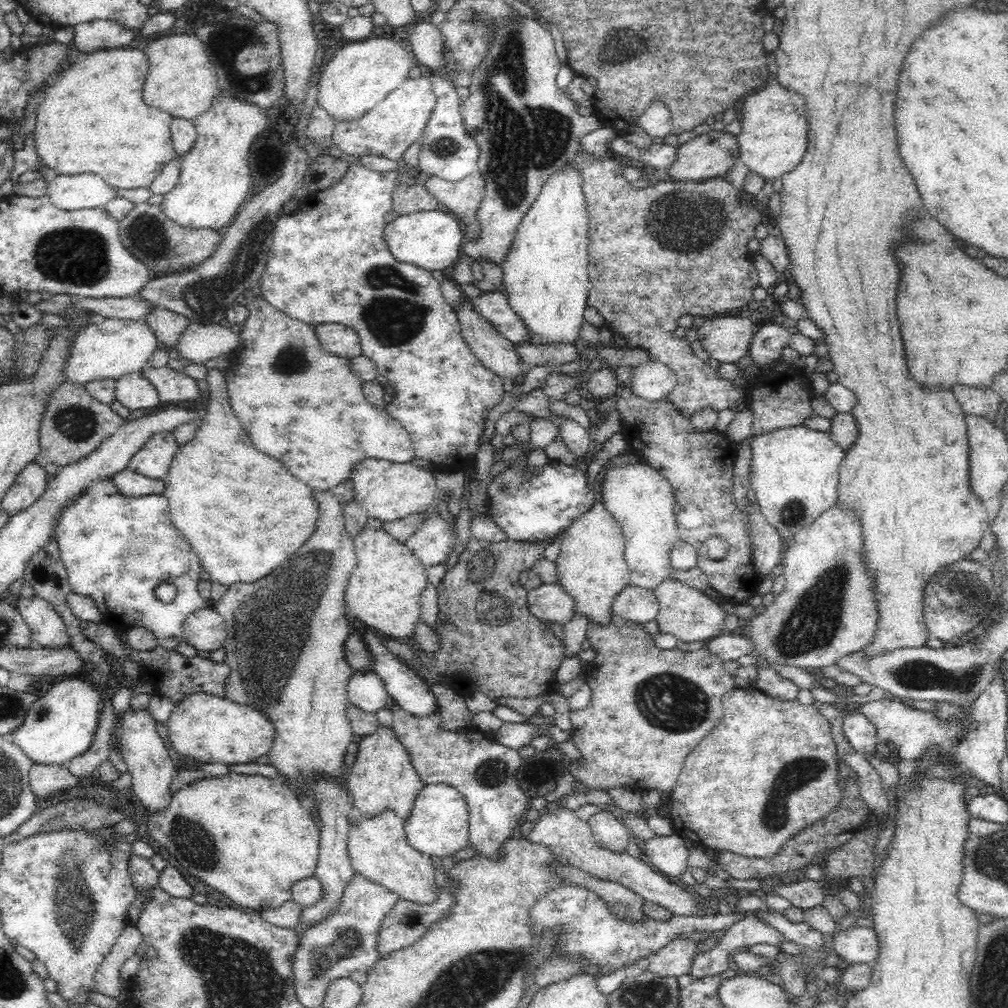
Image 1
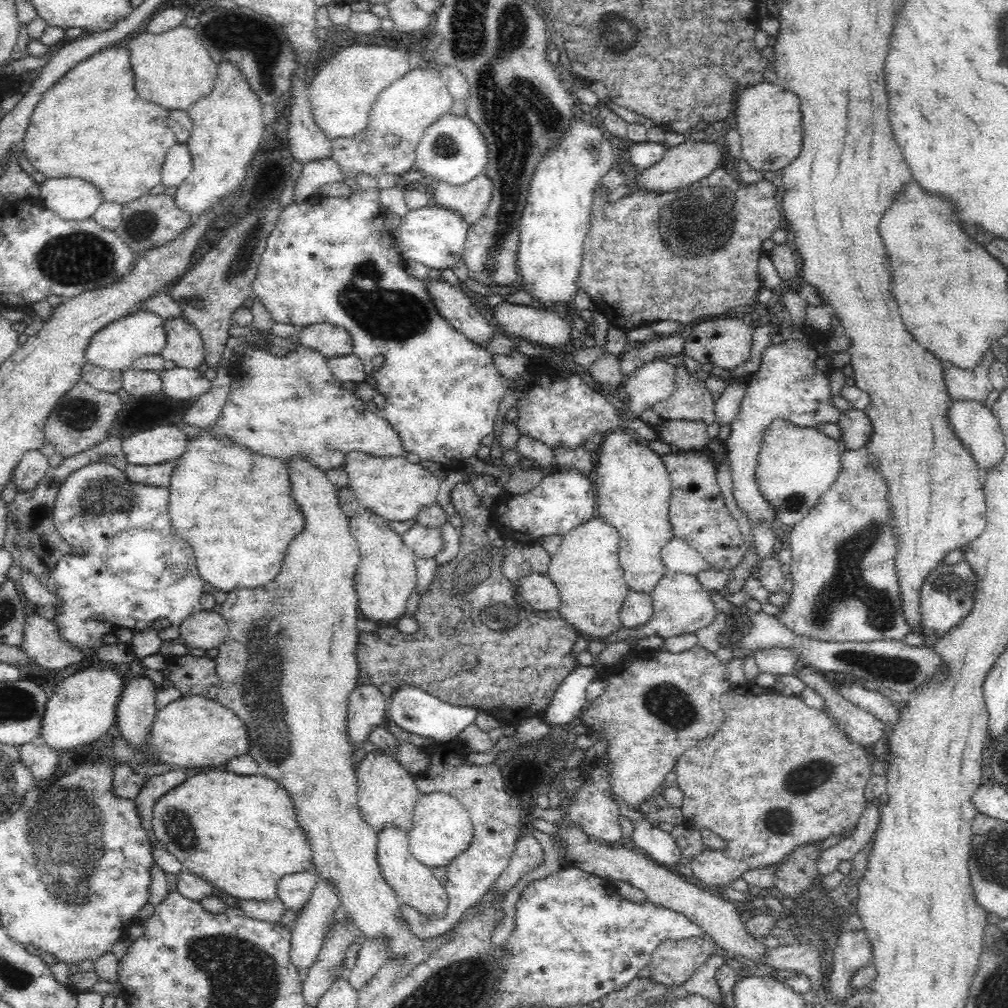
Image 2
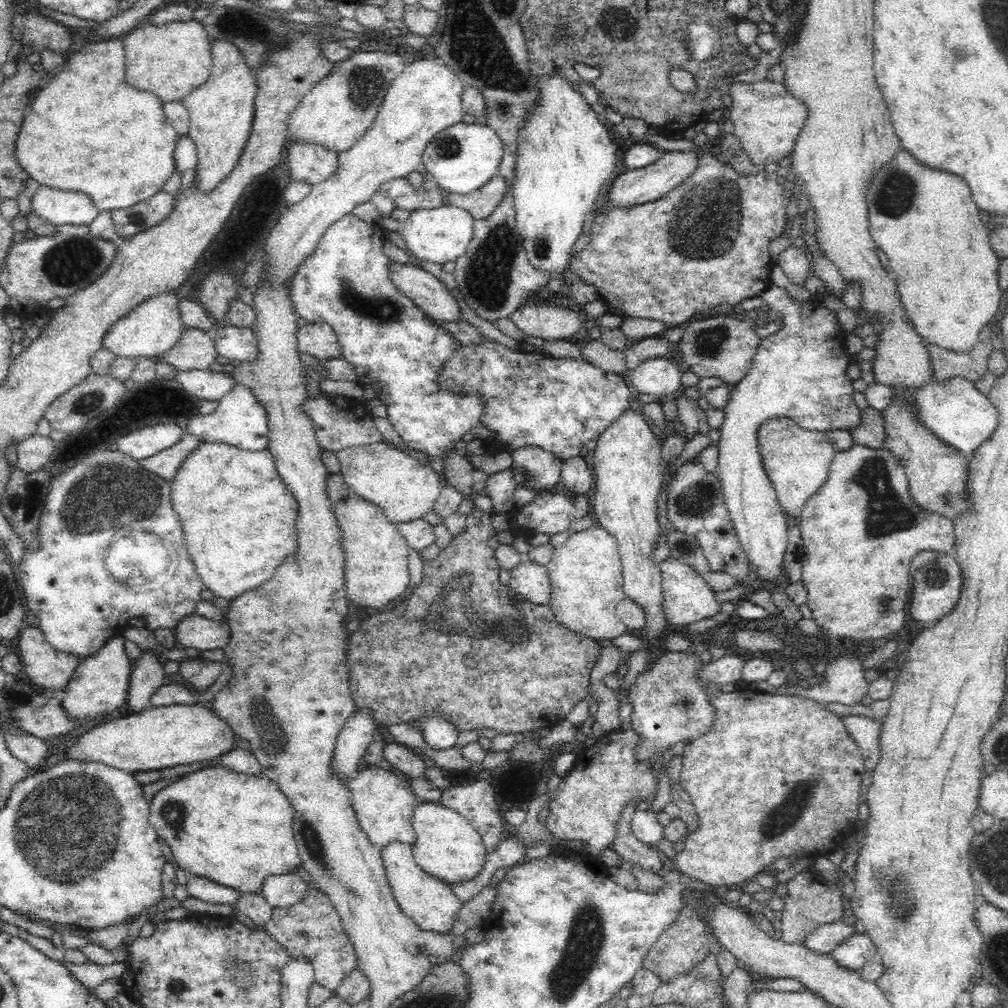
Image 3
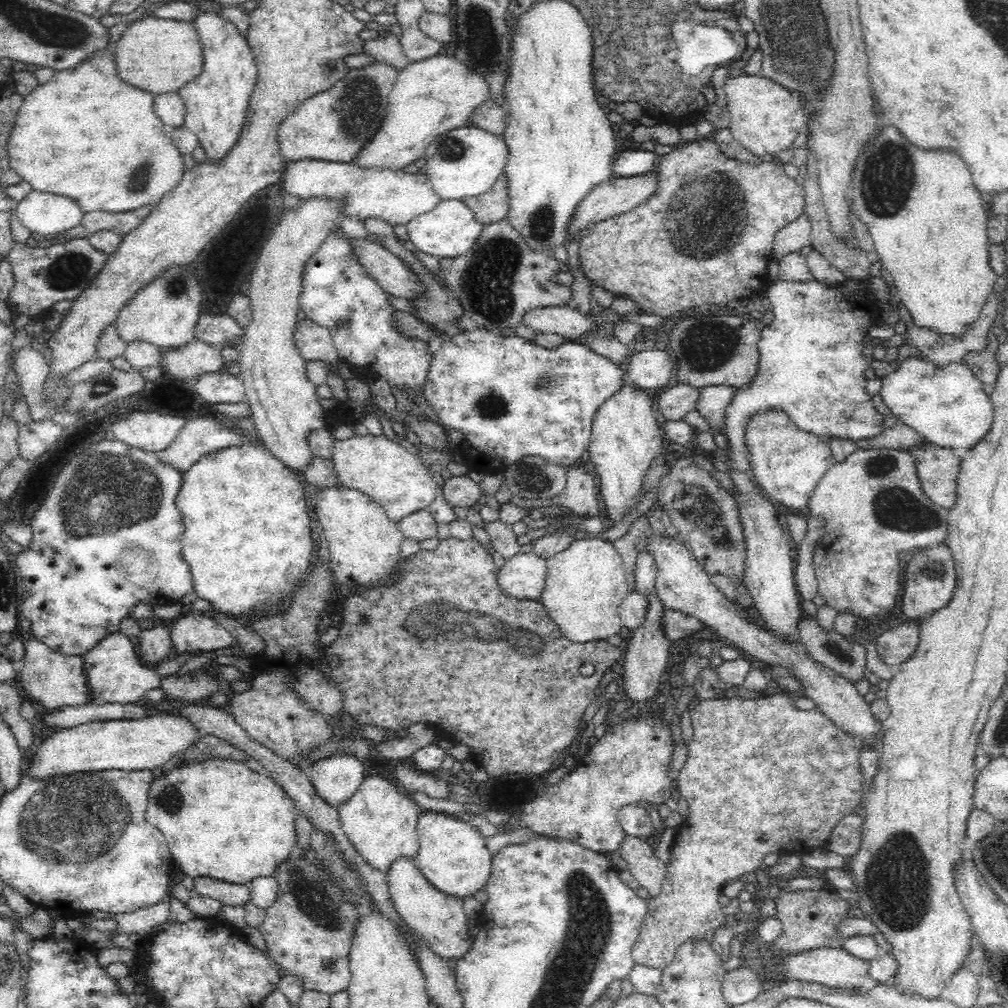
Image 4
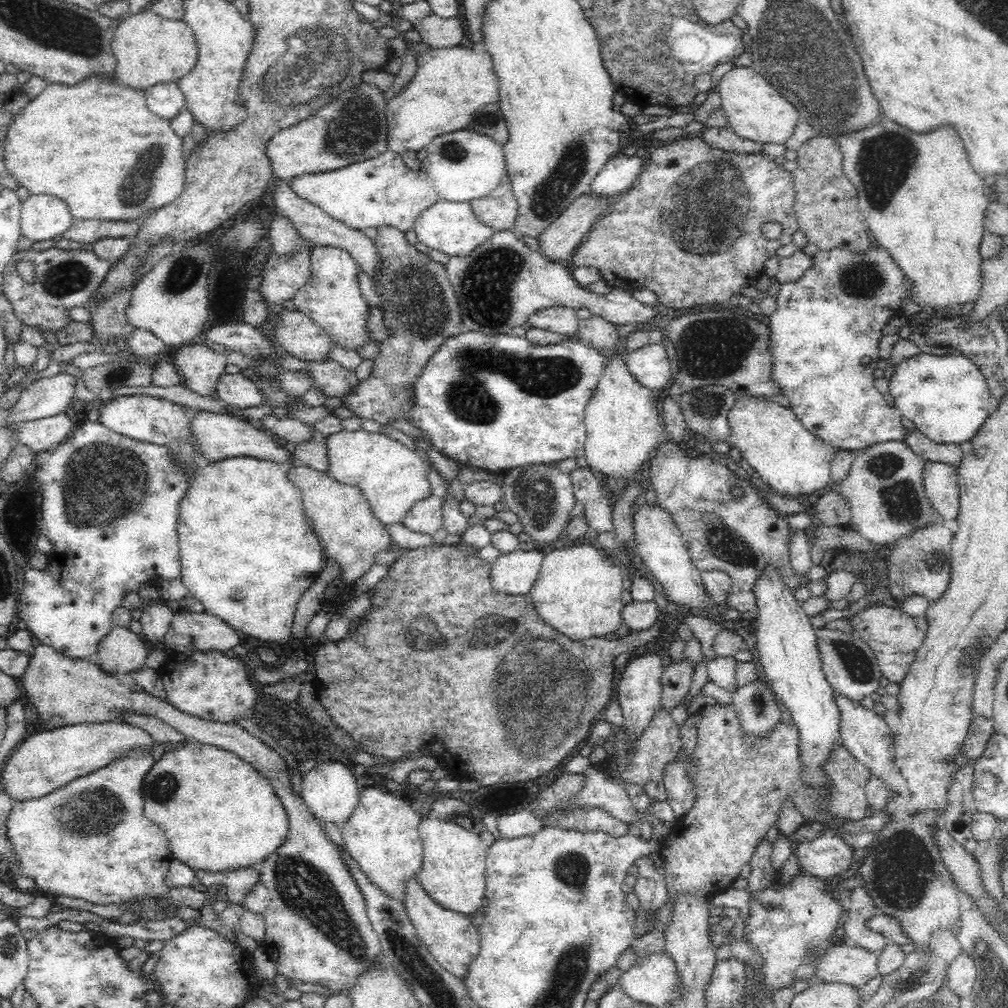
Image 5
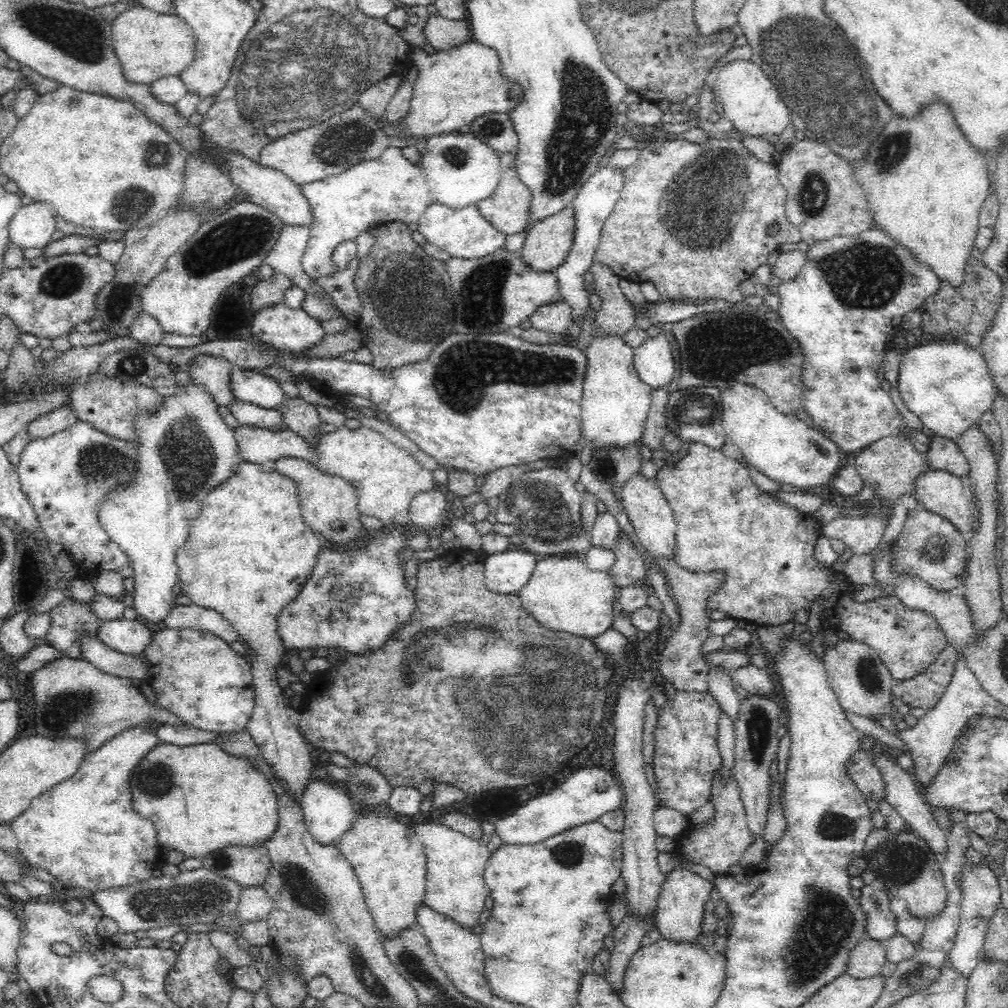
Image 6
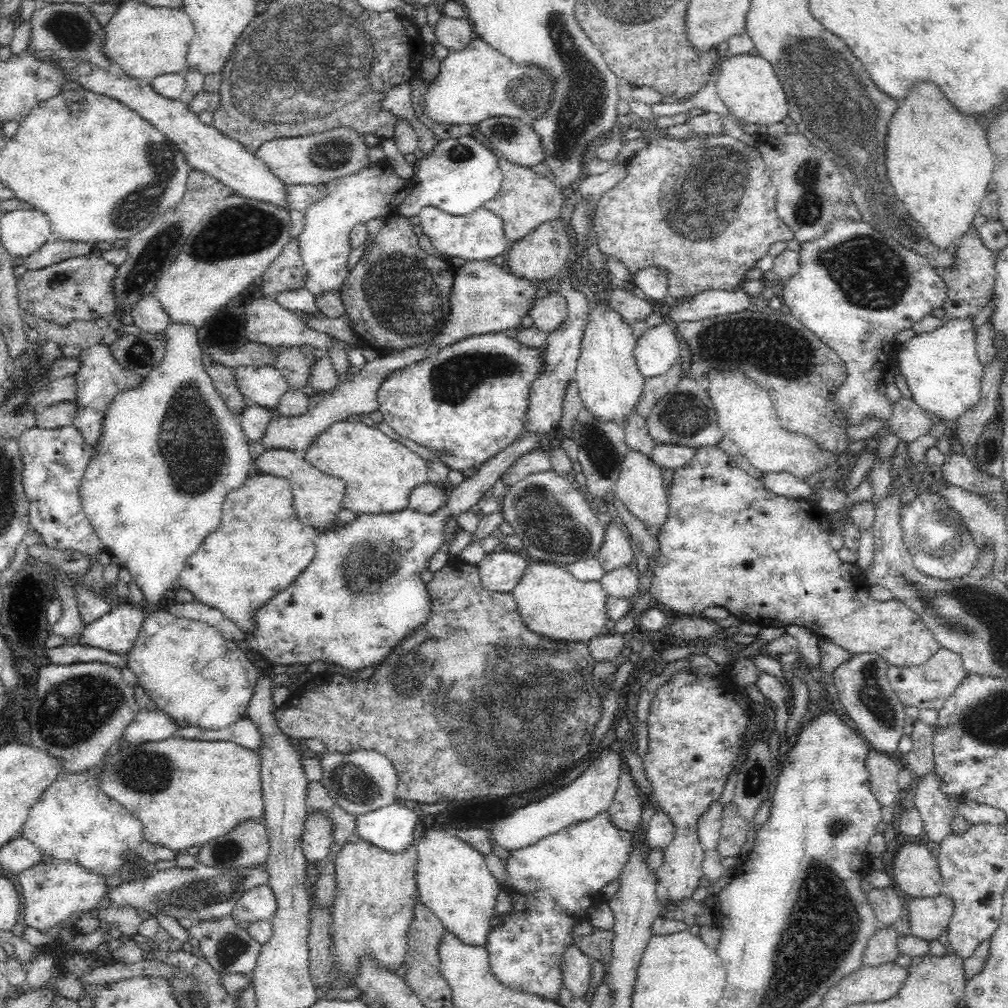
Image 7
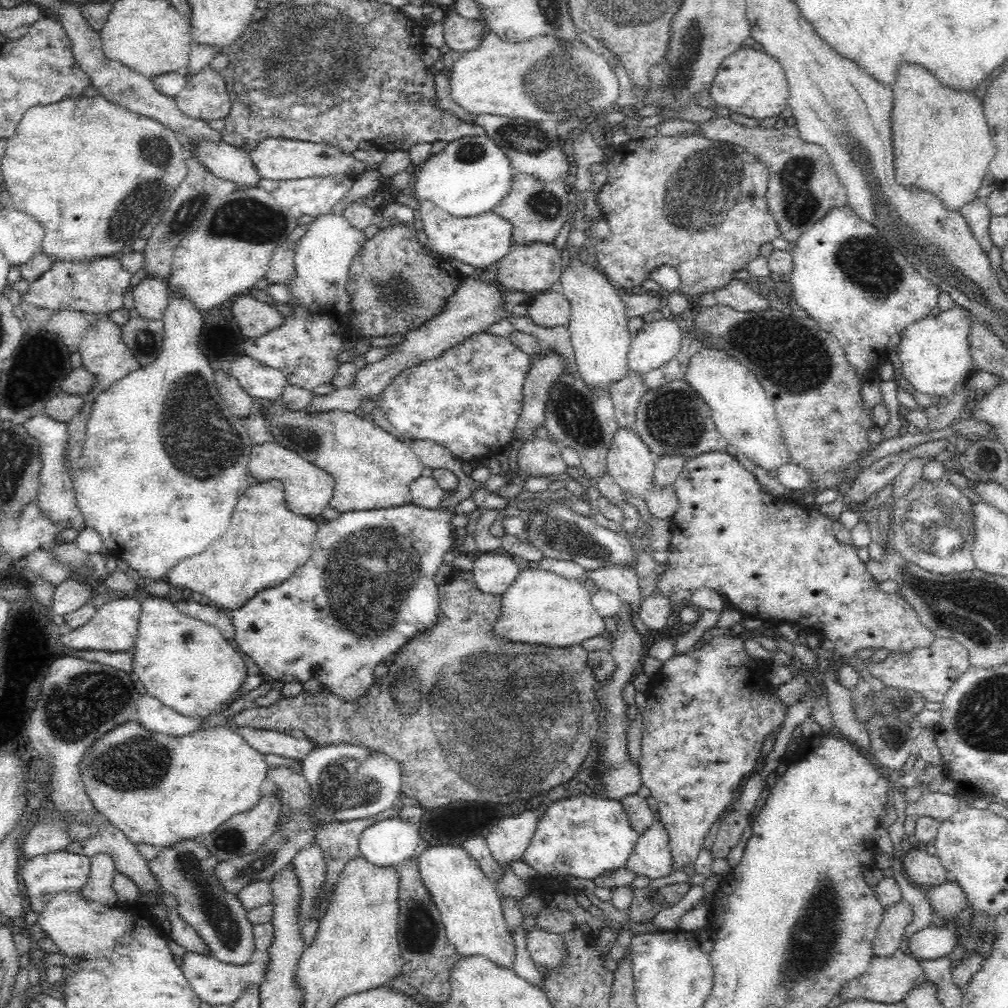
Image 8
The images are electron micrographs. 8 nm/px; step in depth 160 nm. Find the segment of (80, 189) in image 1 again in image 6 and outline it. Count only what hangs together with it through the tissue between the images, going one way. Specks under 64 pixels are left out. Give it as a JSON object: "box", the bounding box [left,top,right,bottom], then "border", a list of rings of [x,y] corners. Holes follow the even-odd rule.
{"box":[10,202,58,248],"border":[[[32,202],[14,214],[10,222],[12,244],[20,248],[46,247],[58,235],[55,209],[49,203]]]}

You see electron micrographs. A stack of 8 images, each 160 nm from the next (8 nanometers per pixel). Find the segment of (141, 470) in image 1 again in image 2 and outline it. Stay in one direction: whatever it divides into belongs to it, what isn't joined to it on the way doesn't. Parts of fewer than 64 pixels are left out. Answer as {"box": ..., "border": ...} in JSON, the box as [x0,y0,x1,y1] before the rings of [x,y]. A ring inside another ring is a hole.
{"box":[122,425,189,466],"border":[[[158,425],[122,441],[127,463],[136,466],[176,462],[186,450],[189,439],[182,429],[173,425]]]}

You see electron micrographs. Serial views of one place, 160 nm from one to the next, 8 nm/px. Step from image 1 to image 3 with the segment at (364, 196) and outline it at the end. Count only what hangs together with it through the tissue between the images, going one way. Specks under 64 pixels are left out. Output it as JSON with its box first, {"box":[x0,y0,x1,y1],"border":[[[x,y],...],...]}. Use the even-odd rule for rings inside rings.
{"box":[289,212,483,456],"border":[[[350,212],[333,223],[322,234],[314,252],[298,264],[296,272],[289,278],[289,297],[294,312],[309,323],[328,323],[335,330],[342,357],[354,365],[357,381],[371,385],[378,398],[386,405],[387,422],[398,433],[402,442],[412,450],[426,456],[442,456],[455,451],[454,444],[460,442],[481,424],[483,399],[476,394],[451,394],[439,390],[439,374],[446,361],[463,347],[439,323],[426,314],[417,304],[403,296],[391,283],[392,260],[384,253],[386,231],[379,222],[368,224]]]}

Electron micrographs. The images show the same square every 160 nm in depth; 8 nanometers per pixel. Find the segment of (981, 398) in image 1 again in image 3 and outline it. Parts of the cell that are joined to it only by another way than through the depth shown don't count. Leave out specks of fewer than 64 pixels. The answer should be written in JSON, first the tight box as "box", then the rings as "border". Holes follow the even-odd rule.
{"box":[926,325,993,384],"border":[[[990,325],[982,328],[979,341],[969,353],[954,353],[932,344],[926,344],[931,356],[933,378],[937,381],[949,381],[951,377],[963,377],[975,384],[984,377],[989,354],[993,350],[990,337]]]}

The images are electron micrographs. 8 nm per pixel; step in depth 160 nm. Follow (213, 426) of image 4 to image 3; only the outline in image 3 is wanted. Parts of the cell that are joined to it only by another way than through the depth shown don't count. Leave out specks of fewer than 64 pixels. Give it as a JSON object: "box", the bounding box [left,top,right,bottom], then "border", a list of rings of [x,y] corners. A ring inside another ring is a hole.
{"box":[141,432,204,483],"border":[[[184,432],[182,439],[174,446],[150,458],[141,460],[141,467],[172,483],[178,467],[181,466],[182,460],[185,460],[190,452],[196,451],[202,442],[204,441],[201,438],[196,438],[193,434]]]}

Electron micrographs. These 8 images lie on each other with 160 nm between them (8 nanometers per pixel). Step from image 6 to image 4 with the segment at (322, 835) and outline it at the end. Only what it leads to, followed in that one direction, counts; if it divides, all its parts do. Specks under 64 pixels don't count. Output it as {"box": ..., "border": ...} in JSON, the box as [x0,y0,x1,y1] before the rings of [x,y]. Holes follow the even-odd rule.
{"box":[306,750,365,807],"border":[[[336,750],[332,754],[328,754],[326,758],[316,761],[314,766],[306,772],[315,791],[319,794],[319,798],[322,798],[331,807],[338,807],[345,803],[365,780],[364,771],[363,762],[356,759],[353,754],[345,752],[345,750]]]}

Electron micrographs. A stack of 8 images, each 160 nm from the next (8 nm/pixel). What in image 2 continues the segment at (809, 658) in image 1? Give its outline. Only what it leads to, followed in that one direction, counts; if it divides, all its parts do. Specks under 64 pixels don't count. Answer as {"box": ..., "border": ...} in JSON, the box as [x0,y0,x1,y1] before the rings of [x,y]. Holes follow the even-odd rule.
{"box":[754,447,910,677],"border":[[[864,447],[859,449],[847,449],[841,454],[841,468],[838,478],[832,488],[819,497],[818,504],[810,509],[801,521],[798,521],[792,531],[787,534],[786,547],[791,551],[791,561],[788,578],[792,578],[792,590],[788,593],[788,602],[779,607],[777,614],[772,617],[778,620],[785,628],[799,638],[809,640],[820,640],[821,642],[878,642],[878,640],[898,640],[905,641],[905,637],[910,633],[904,615],[902,615],[902,605],[900,605],[900,591],[898,591],[898,579],[896,579],[896,569],[894,569],[894,554],[896,554],[896,535],[892,529],[892,519],[890,518],[890,507],[886,503],[886,492],[888,487],[882,479],[882,475],[872,467],[868,461],[868,453]],[[767,648],[754,654],[756,663],[762,673],[769,673],[776,677],[793,673],[797,661],[802,658],[794,648]]]}

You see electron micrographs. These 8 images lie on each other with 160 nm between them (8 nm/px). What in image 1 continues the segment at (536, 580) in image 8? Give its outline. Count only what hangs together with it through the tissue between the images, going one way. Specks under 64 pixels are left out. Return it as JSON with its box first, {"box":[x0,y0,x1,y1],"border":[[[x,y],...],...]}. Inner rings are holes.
{"box":[555,499,630,627],"border":[[[602,499],[594,500],[588,511],[567,528],[555,561],[559,585],[574,601],[574,614],[587,616],[600,627],[609,624],[616,595],[630,584],[630,569],[625,559],[625,540],[618,521],[606,510]]]}

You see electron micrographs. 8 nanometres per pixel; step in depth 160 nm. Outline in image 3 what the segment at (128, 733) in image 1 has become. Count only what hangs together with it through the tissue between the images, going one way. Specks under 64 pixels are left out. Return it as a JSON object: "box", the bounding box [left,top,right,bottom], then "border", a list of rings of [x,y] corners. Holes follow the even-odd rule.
{"box":[126,654,166,714],"border":[[[144,654],[131,671],[128,699],[126,705],[132,714],[146,712],[152,709],[152,696],[164,686],[166,678],[163,670],[164,664],[160,664],[158,654]]]}

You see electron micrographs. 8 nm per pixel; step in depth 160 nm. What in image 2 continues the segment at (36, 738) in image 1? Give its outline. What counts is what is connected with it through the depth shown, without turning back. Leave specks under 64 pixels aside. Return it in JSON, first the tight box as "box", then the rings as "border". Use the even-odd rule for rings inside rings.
{"box":[38,667,122,754],"border":[[[88,667],[76,674],[67,674],[66,678],[54,683],[52,696],[48,698],[45,712],[40,718],[38,736],[48,749],[60,754],[66,750],[76,750],[84,744],[98,742],[113,730],[117,714],[118,700],[122,692],[122,678],[112,670]]]}

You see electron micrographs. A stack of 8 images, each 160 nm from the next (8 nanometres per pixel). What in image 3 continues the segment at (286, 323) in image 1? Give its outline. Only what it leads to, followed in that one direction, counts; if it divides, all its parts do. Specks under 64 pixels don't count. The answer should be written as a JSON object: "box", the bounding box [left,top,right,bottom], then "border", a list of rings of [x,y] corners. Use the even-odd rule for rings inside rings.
{"box":[186,324,388,455],"border":[[[230,324],[213,333],[215,349],[221,361],[253,361],[257,356],[257,339],[251,327],[235,327]],[[235,383],[219,401],[214,412],[207,415],[196,415],[187,420],[186,433],[201,438],[206,443],[224,443],[232,448],[256,452],[267,450],[270,430],[265,408],[255,398],[247,386]],[[321,390],[317,398],[306,396],[304,412],[308,413],[310,420],[313,421],[313,428],[316,430],[315,437],[321,451],[330,451],[336,455],[337,452],[346,447],[386,443],[388,441],[372,421],[371,411],[367,404],[359,399],[350,399]]]}

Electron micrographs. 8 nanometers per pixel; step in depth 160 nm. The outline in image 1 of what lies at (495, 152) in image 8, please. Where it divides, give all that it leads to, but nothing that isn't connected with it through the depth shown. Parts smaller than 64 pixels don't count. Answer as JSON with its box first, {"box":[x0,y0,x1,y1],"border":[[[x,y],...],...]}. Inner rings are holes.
{"box":[418,72,479,182],"border":[[[429,72],[427,75],[436,97],[433,111],[420,136],[422,149],[418,154],[418,168],[430,174],[430,177],[439,177],[449,182],[459,182],[479,171],[479,148],[477,142],[465,132],[462,124],[460,96],[456,93],[454,81],[440,74]]]}

